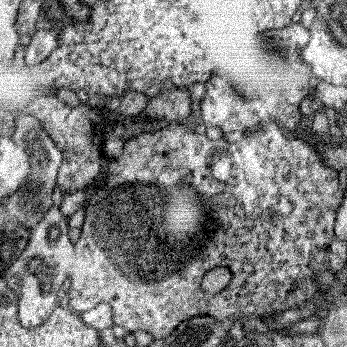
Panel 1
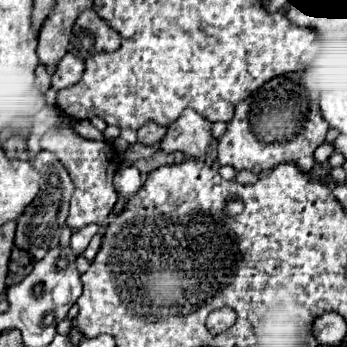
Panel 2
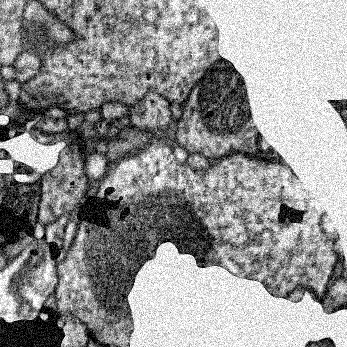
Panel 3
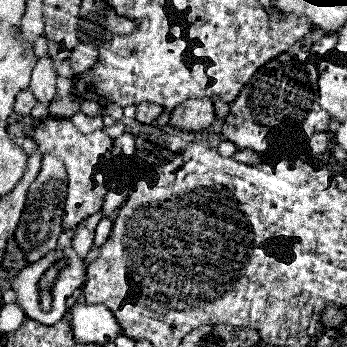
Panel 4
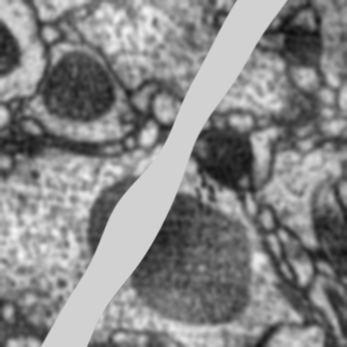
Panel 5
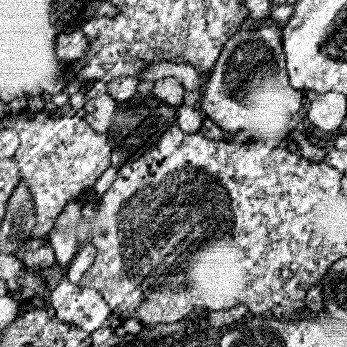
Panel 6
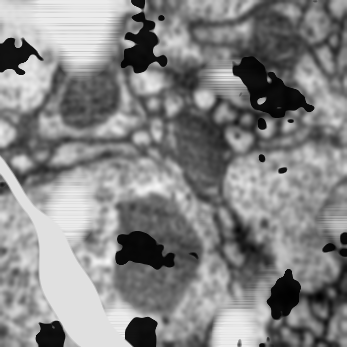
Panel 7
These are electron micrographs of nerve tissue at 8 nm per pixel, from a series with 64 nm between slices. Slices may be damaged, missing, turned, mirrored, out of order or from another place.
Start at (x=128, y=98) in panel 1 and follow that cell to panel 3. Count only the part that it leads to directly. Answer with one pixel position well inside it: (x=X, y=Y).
(x=112, y=111)

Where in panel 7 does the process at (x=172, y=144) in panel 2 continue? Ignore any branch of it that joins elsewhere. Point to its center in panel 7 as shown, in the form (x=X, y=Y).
(x=171, y=102)

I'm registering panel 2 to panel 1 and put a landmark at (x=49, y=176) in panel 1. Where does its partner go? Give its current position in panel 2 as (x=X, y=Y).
(x=63, y=205)

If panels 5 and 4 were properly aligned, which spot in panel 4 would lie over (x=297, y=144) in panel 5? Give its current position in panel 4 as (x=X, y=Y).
(x=92, y=124)

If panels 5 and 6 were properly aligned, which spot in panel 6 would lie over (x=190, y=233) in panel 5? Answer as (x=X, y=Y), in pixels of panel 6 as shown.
(x=173, y=205)

